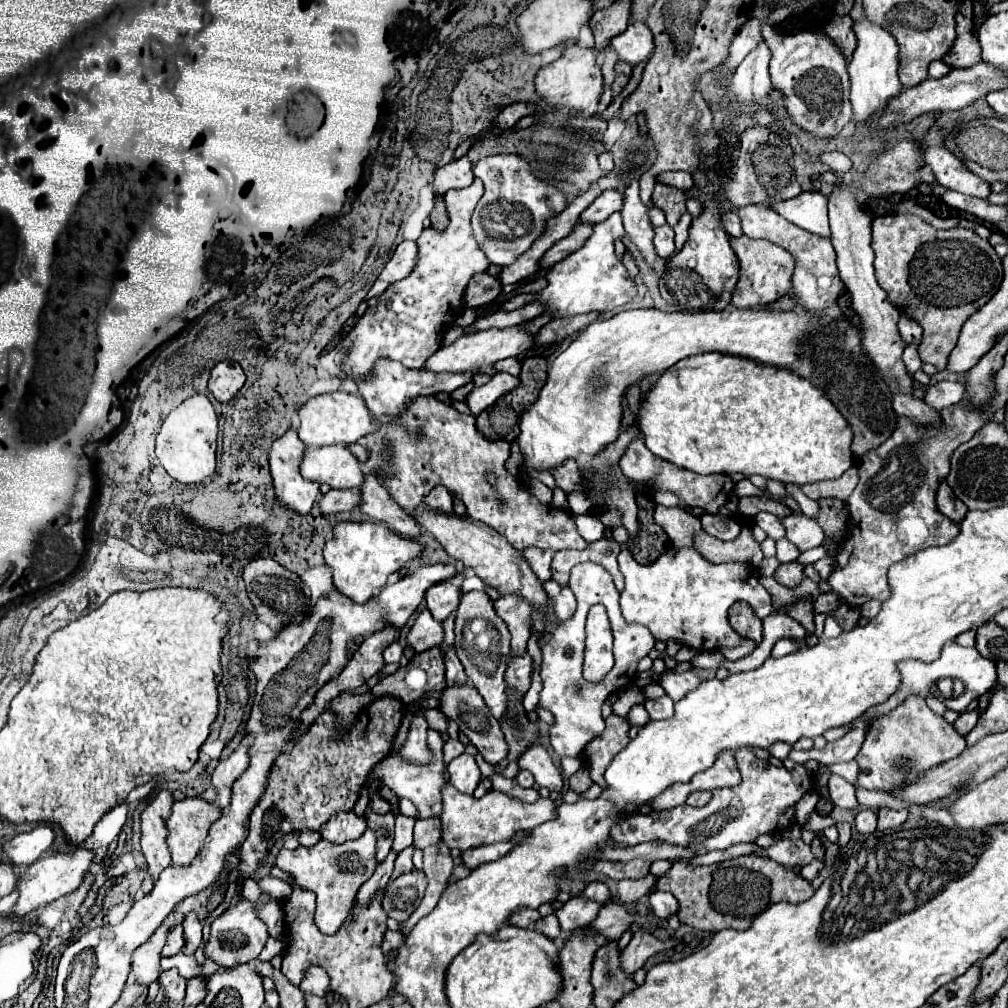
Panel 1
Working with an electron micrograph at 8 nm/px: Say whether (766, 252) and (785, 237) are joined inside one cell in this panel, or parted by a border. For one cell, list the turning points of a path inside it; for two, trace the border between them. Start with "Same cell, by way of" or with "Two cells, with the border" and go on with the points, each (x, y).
Two cells, with the border (743, 234), (751, 238), (771, 241), (786, 249), (794, 257), (795, 269), (792, 275), (793, 289), (791, 294)

